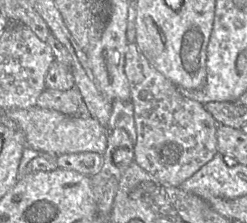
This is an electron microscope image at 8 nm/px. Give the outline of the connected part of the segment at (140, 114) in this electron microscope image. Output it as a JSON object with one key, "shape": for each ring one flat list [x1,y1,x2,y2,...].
{"shape":[[135,42,128,43,124,71,135,111,137,137,134,144,134,161,161,184,179,187,218,152,218,123,203,104,182,95,177,86,148,61]]}

